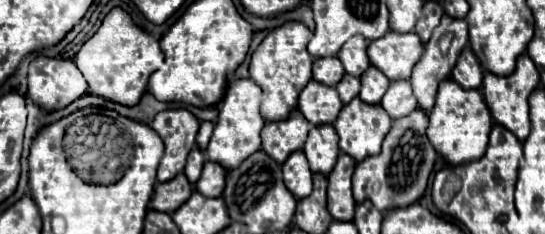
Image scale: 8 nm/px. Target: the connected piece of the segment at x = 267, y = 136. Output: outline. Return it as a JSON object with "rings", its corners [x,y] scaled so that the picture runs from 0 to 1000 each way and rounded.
{"rings":[[[539,466],[528,517],[521,509],[484,534],[481,645],[492,654],[503,688],[521,697],[532,654],[550,645],[558,628],[565,560],[569,560],[569,526],[558,509],[558,491],[547,466]]]}

